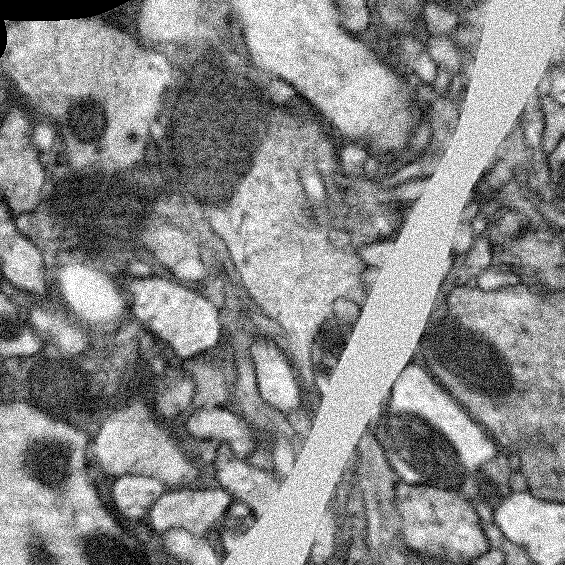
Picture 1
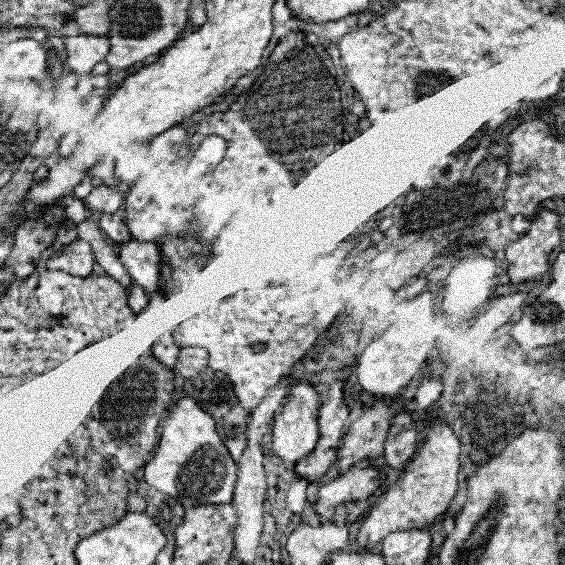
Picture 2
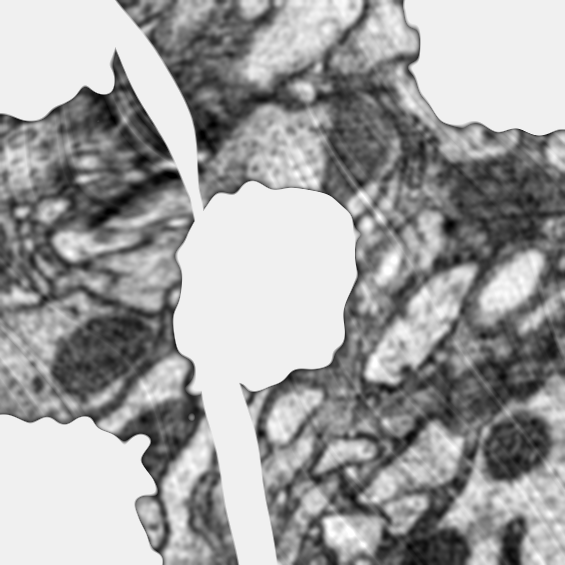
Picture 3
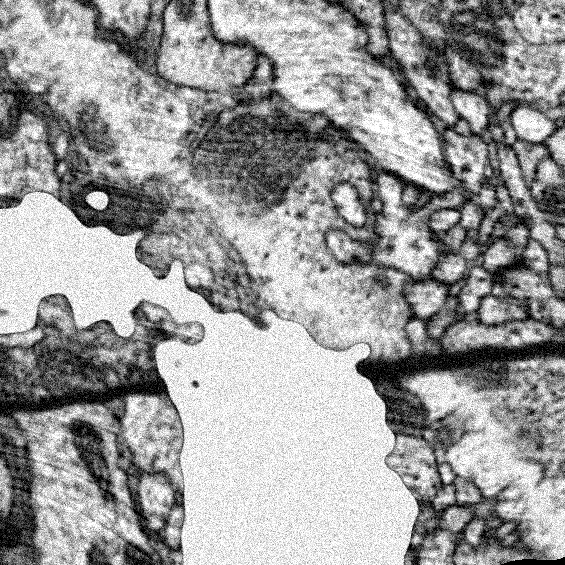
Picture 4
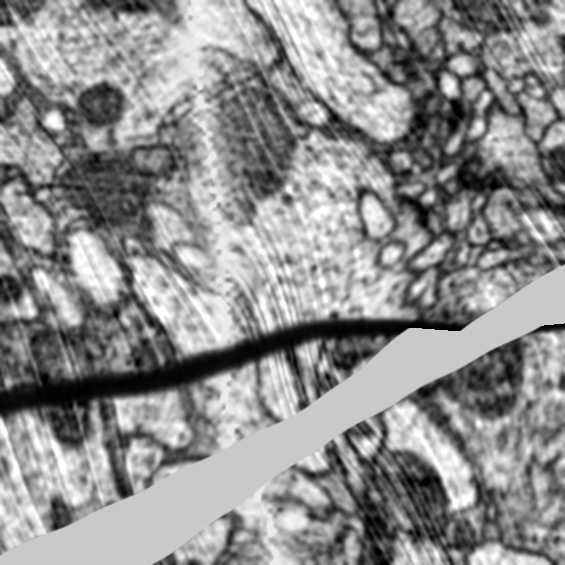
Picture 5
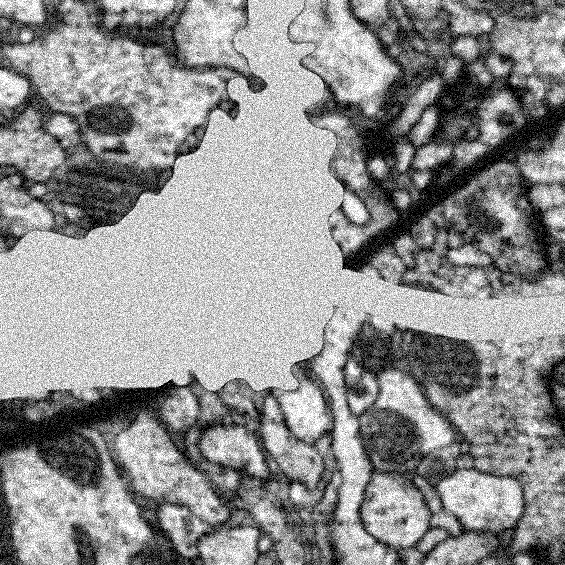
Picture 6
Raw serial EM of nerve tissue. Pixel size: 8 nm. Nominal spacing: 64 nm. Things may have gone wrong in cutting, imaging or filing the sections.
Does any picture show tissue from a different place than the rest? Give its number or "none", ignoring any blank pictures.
none

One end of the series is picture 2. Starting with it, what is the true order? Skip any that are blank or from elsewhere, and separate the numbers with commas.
2, 4, 1, 5, 6, 3

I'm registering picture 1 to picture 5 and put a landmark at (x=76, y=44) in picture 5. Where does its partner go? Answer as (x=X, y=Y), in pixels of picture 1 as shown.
(x=68, y=55)

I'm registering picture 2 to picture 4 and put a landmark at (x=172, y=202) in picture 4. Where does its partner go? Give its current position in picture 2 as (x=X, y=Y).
(x=393, y=223)

